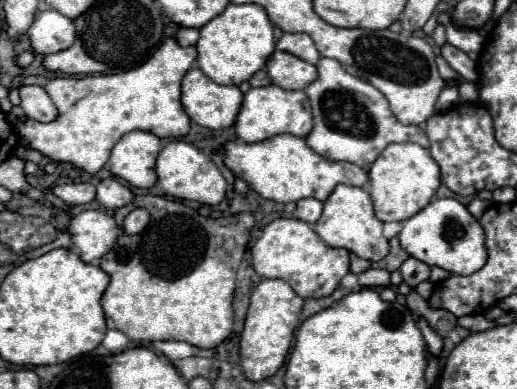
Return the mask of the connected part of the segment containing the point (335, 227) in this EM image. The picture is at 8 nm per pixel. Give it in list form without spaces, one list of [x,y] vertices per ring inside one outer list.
[[[338,185],[334,189],[334,193],[324,201],[324,213],[318,219],[314,231],[328,247],[348,249],[350,253],[358,255],[360,259],[382,261],[390,251],[390,245],[382,235],[382,227],[384,227],[384,223],[376,217],[372,199],[364,189],[352,187],[352,185]]]

